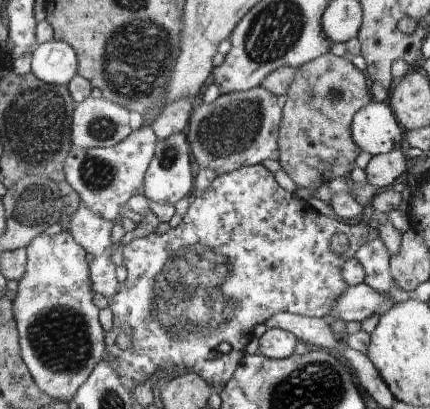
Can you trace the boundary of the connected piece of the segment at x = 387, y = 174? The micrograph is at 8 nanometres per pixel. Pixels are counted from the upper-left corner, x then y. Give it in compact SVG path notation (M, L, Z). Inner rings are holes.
M399 149L386 154L374 155L366 167L368 184L372 187L389 188L400 179L406 169L406 157Z

